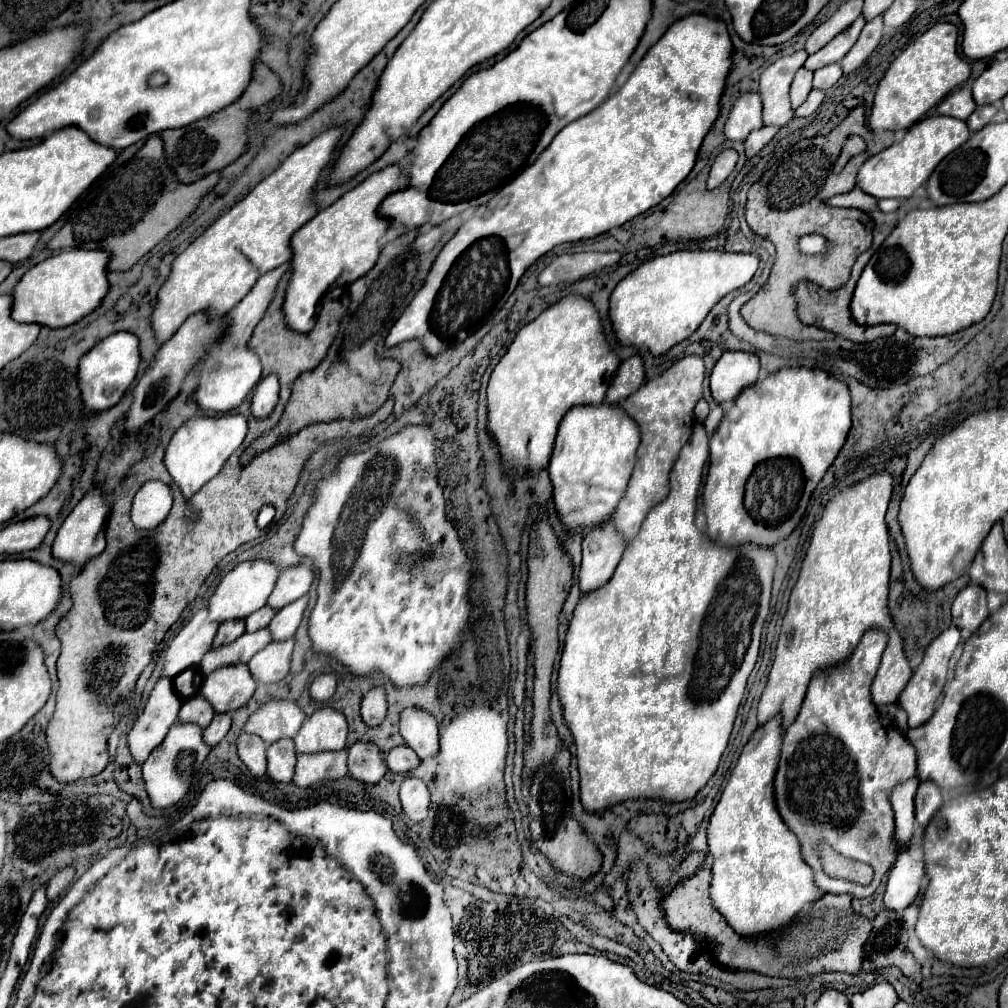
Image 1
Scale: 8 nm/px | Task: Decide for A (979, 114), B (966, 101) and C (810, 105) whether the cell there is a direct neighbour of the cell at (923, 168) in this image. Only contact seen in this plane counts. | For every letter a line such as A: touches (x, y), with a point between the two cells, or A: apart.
A: touches (967, 127)
B: touches (951, 117)
C: apart

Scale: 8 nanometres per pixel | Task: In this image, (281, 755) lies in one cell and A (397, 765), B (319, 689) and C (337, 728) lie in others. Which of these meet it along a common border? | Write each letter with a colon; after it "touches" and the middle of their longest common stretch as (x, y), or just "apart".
A: apart
B: apart
C: touches (294, 745)

